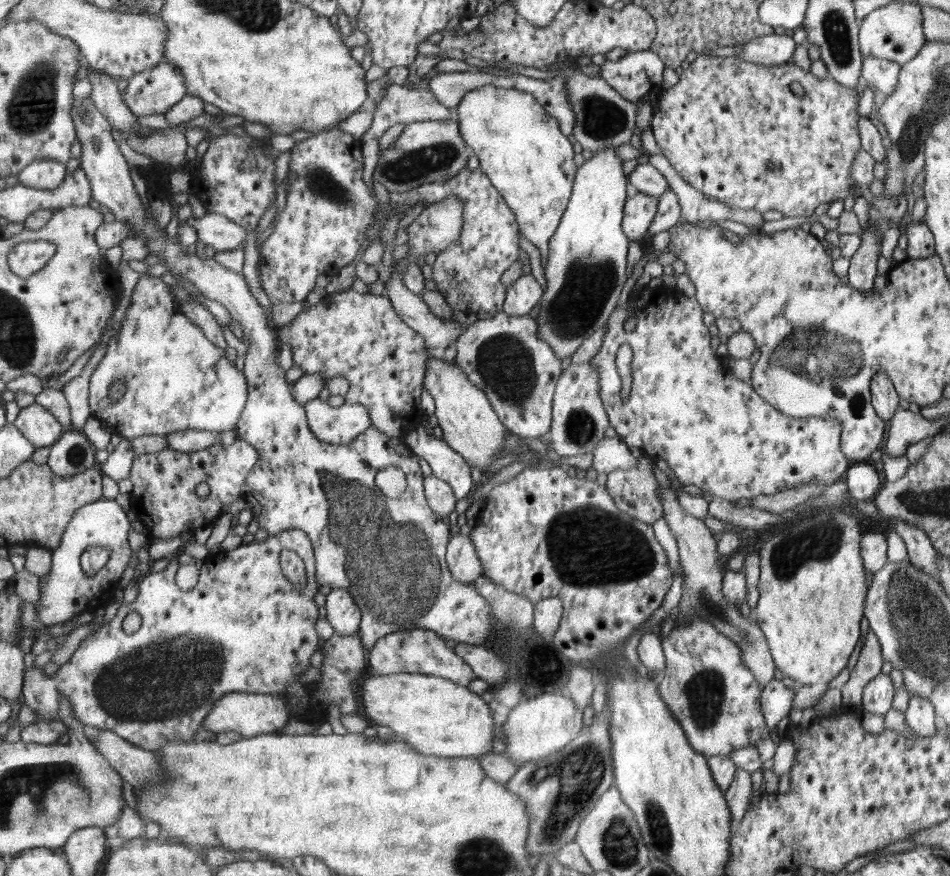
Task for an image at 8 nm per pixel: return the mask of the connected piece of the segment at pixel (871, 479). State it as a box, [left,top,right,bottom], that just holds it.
[843,463,882,500]

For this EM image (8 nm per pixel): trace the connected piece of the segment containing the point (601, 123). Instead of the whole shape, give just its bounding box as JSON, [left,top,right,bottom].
[566,72,637,152]

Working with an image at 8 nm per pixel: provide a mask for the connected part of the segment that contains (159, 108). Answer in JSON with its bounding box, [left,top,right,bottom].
[122,60,187,117]

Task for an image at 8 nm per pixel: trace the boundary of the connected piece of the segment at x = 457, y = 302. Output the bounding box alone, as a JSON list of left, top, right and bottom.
[382,167,521,315]

